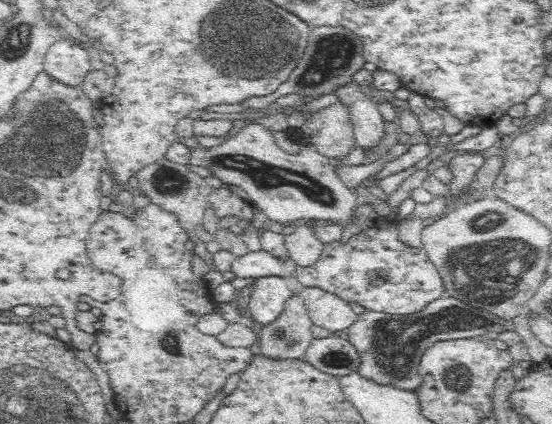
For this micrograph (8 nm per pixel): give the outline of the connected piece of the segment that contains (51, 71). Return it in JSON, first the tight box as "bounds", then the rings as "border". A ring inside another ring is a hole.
{"bounds":[42,39,92,87],"border":[[[57,39],[46,52],[42,72],[64,85],[80,87],[85,74],[92,69],[89,53],[78,43]]]}

